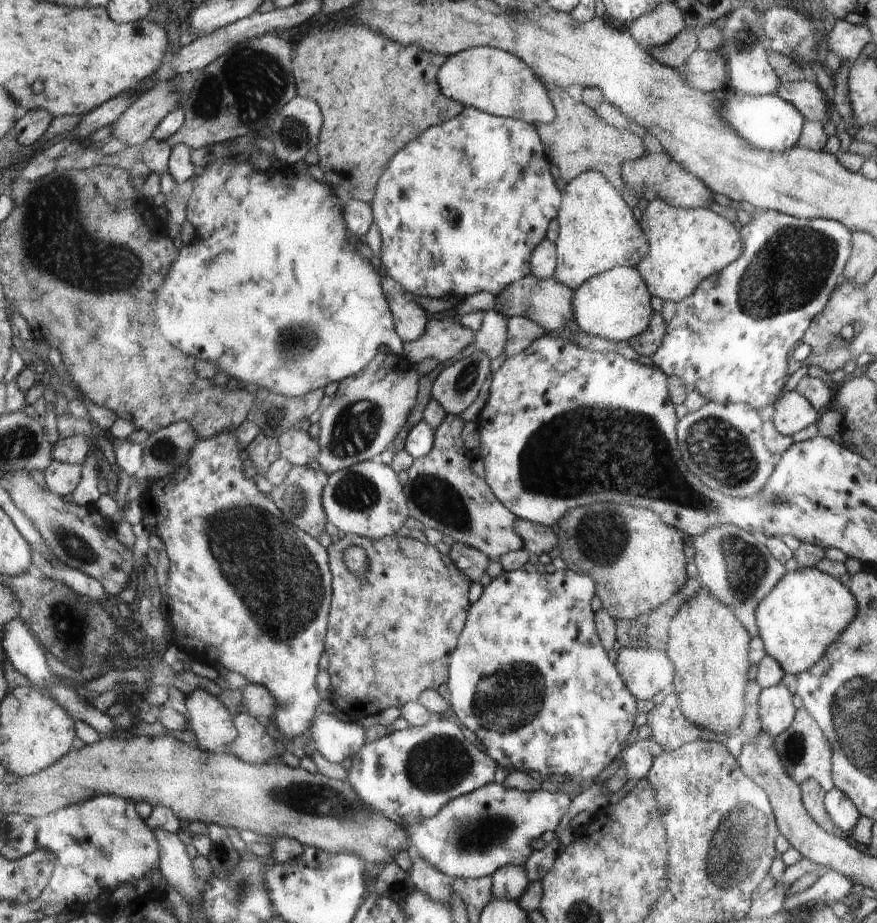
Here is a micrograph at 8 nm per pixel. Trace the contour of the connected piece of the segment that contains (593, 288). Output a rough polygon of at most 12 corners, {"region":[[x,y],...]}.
{"region":[[614,267],[574,291],[582,332],[615,343],[652,318],[640,272]]}

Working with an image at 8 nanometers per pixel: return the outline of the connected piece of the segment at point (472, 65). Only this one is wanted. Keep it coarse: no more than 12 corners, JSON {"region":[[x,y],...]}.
{"region":[[509,51],[448,56],[441,90],[482,112],[548,124],[542,80]]}

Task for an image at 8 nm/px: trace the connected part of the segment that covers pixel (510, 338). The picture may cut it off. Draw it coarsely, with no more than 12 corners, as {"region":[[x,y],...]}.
{"region":[[507,319],[507,357],[524,352],[550,334],[536,321]]}

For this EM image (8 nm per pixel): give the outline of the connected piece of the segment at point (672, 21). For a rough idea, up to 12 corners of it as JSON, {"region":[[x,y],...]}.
{"region":[[663,2],[628,31],[644,48],[682,33],[682,10]]}

